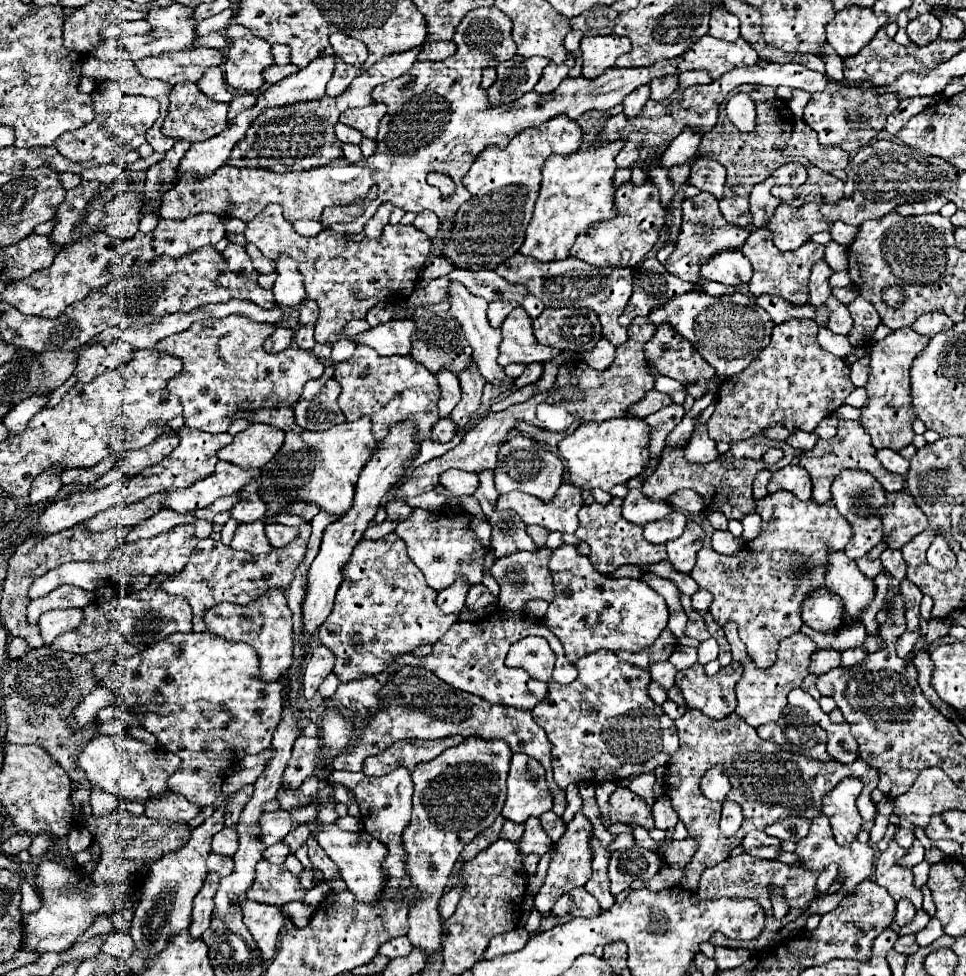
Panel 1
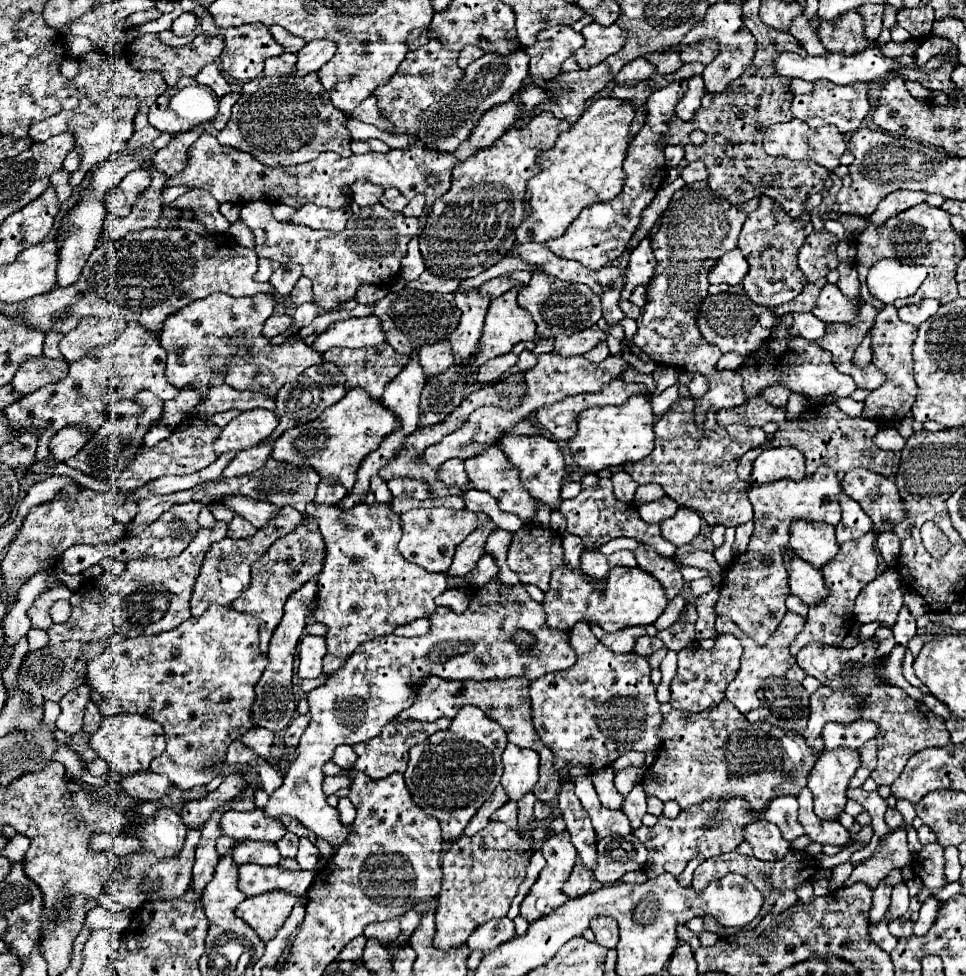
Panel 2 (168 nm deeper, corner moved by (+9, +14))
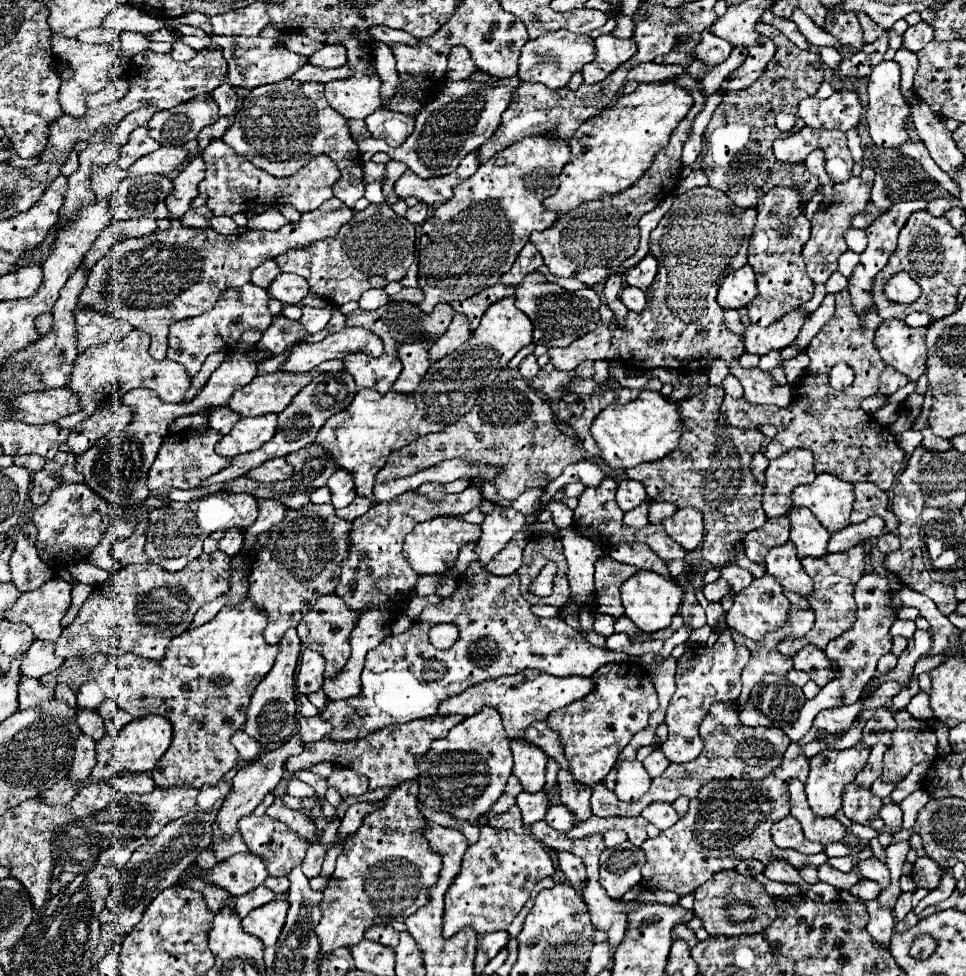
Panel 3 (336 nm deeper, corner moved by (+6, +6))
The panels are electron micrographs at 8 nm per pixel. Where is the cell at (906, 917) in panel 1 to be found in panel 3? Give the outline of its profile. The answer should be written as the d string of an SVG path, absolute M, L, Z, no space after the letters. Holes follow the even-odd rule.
M903 892L893 908L893 914L897 920L903 920L911 910L913 910L913 904L911 904L911 898L913 898L913 892Z

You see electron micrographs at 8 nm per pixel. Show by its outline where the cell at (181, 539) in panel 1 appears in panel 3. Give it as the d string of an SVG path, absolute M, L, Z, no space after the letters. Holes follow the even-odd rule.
M217 492L207 498L195 502L173 502L159 510L151 510L145 554L153 564L159 564L165 570L181 570L185 564L195 560L203 552L203 540L217 530L229 528L251 528L255 516L259 514L257 500L251 494L233 494L233 492Z

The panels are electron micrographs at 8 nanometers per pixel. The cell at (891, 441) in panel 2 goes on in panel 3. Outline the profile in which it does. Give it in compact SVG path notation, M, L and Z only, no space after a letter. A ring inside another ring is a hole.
M905 430L903 434L899 434L897 436L897 440L899 440L899 446L907 452L907 454L911 454L919 444L921 444L921 432L915 432L915 430Z

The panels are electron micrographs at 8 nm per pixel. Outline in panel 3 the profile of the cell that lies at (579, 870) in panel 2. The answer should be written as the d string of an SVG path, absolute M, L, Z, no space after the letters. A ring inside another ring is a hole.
M559 852L559 868L563 870L565 878L571 882L571 886L577 890L577 894L583 894L583 884L585 884L585 866L583 862L569 852Z

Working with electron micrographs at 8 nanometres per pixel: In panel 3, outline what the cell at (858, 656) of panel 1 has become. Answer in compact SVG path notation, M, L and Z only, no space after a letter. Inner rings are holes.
M895 620L895 624L891 626L891 636L903 636L903 638L911 638L911 636L913 636L913 622Z

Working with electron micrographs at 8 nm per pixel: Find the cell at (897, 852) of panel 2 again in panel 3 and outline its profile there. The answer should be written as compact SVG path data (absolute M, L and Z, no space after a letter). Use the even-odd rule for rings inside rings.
M863 878L863 880L859 880L855 886L851 886L849 892L851 892L853 896L857 896L859 900L869 902L869 900L877 900L877 896L879 896L879 892L881 892L881 884L875 882L875 880Z

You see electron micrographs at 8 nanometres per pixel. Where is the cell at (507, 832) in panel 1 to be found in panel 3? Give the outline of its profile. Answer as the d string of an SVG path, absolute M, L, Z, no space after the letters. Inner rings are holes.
M511 806L505 814L499 814L489 820L489 826L493 828L507 828L513 830L515 834L523 834L523 822L521 822L521 812L517 806Z

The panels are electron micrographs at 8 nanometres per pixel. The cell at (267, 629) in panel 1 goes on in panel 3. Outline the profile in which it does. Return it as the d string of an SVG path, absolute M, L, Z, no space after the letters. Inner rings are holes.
M309 502L301 510L287 508L285 520L273 528L269 544L263 546L263 550L259 552L259 558L249 576L249 584L251 584L249 598L253 600L253 604L257 608L261 608L267 614L267 620L269 620L267 628L263 630L267 644L277 644L281 640L281 636L285 634L285 630L291 628L295 622L299 622L303 618L303 614L307 614L311 610L311 606L315 604L315 600L321 594L333 594L335 586L339 584L339 574L341 574L339 562L347 558L349 530L351 530L351 522L337 518L333 504L317 506L317 504Z

